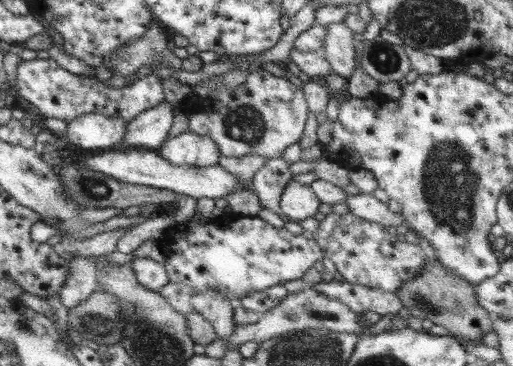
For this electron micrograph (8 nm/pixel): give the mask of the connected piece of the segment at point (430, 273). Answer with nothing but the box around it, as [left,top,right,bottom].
[394,257,493,348]

